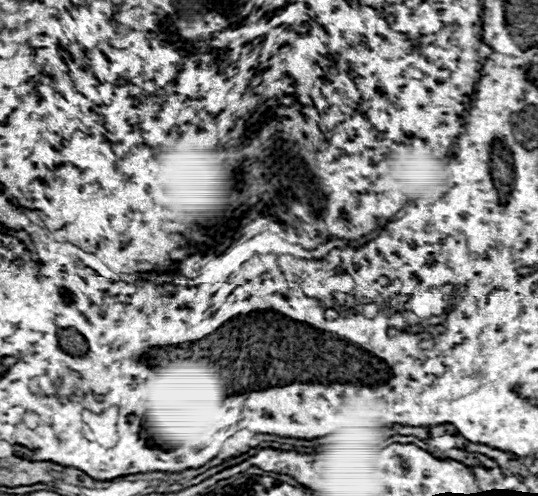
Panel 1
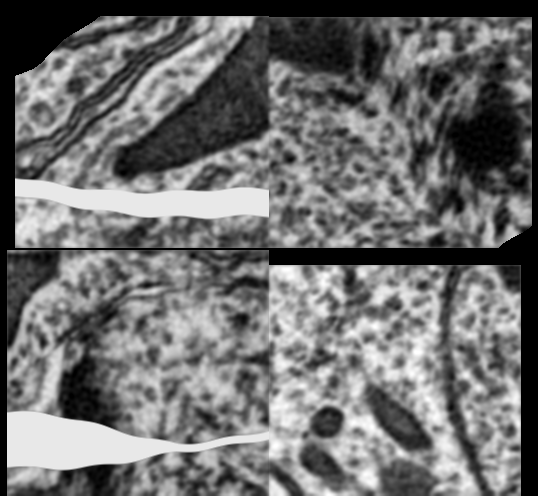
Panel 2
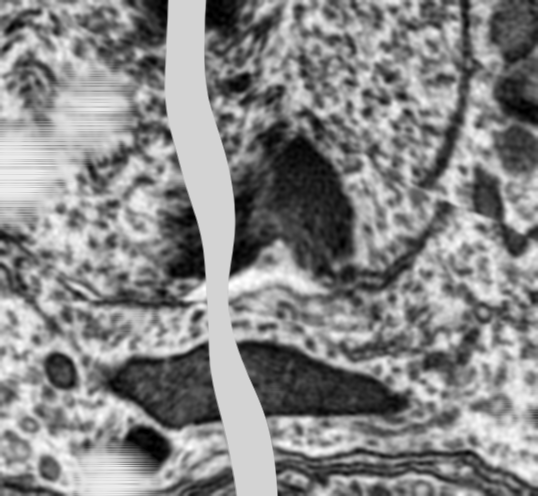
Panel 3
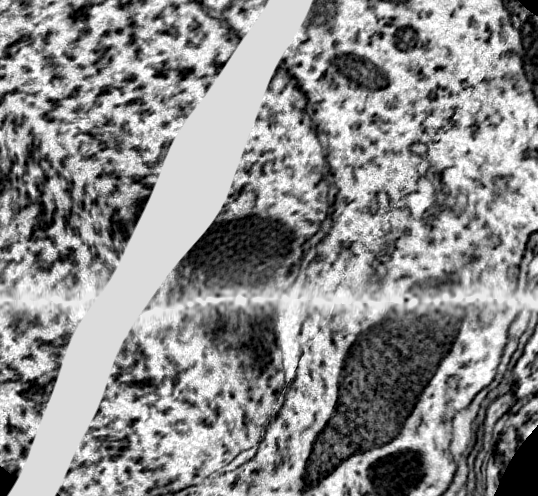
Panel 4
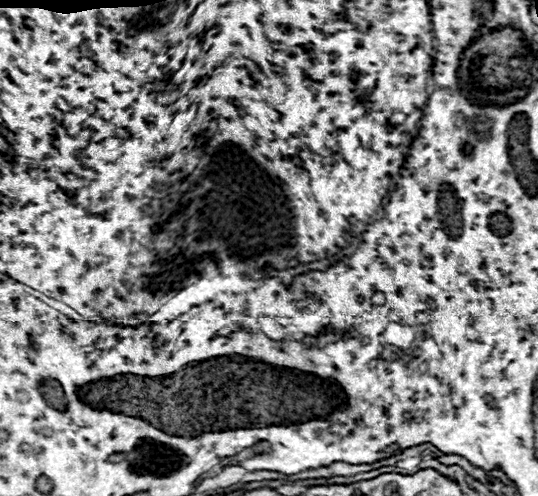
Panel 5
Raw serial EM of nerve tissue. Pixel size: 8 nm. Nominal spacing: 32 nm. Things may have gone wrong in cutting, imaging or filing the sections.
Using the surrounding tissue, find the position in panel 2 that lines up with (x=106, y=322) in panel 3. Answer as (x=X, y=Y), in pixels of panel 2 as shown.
(x=104, y=283)

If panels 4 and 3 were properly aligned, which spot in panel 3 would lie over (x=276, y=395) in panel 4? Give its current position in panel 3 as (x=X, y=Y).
(x=159, y=295)

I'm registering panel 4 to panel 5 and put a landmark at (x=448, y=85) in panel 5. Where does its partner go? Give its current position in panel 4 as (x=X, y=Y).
(x=229, y=0)

